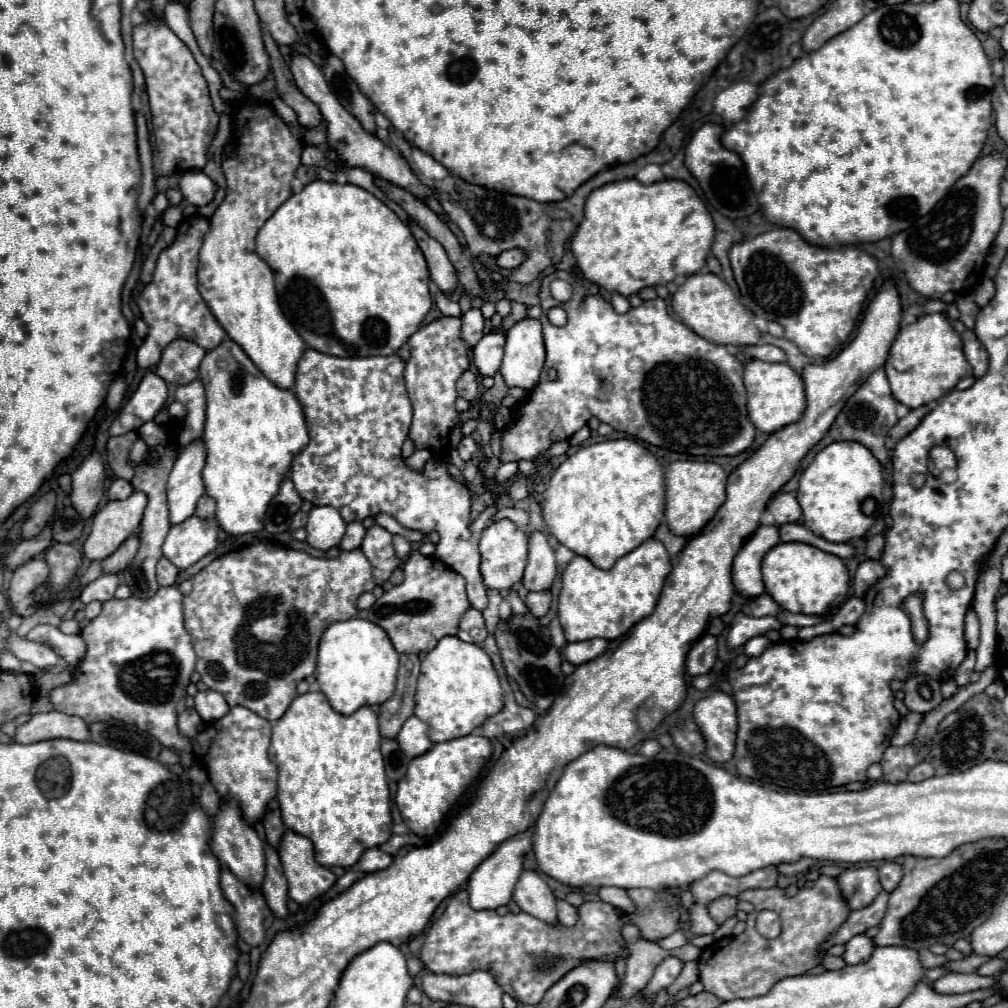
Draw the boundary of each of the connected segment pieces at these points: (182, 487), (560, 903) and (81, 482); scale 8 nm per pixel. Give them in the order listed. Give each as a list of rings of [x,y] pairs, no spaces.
[[[204,439],[180,447],[178,459],[174,461],[166,485],[172,525],[178,525],[194,515],[196,503],[204,495],[204,483],[202,483],[204,463],[206,463]]]
[[[558,899],[556,907],[558,907],[558,921],[564,923],[564,925],[568,925],[568,927],[572,927],[576,923],[576,919],[578,919],[576,909],[570,903],[566,903],[564,899]]]
[[[92,451],[86,461],[72,473],[72,505],[74,509],[84,517],[92,517],[94,509],[98,507],[102,495],[104,495],[104,481],[106,471],[104,463],[98,451]]]

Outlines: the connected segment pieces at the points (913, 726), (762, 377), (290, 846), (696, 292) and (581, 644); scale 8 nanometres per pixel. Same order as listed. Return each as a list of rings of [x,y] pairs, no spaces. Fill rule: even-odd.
[[[912,711],[906,713],[902,717],[902,721],[900,721],[900,725],[898,725],[898,731],[896,731],[894,739],[892,739],[892,745],[908,745],[914,739],[920,721],[922,721],[920,713],[912,713]]]
[[[750,359],[744,369],[744,385],[748,391],[748,413],[756,429],[764,433],[774,433],[784,425],[796,423],[806,409],[804,381],[788,363],[766,363]]]
[[[286,831],[282,837],[280,861],[288,879],[290,899],[298,905],[308,905],[324,895],[336,881],[330,869],[316,863],[312,841],[294,831]]]
[[[714,273],[688,275],[686,281],[672,295],[674,313],[700,337],[720,343],[720,345],[756,345],[760,339],[760,331],[752,321],[750,311],[740,303],[740,299],[732,293],[726,281],[722,281]]]
[[[588,639],[588,641],[576,641],[576,643],[568,643],[564,649],[564,657],[572,663],[572,665],[582,665],[586,661],[592,661],[596,657],[600,657],[608,647],[606,639]]]

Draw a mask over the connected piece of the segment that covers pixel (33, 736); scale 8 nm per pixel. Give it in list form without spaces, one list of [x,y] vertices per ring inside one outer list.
[[[60,711],[50,713],[38,713],[32,715],[32,719],[18,727],[14,741],[16,743],[36,743],[36,741],[48,741],[48,739],[74,739],[74,741],[88,741],[90,731],[88,723],[80,717],[70,717]]]

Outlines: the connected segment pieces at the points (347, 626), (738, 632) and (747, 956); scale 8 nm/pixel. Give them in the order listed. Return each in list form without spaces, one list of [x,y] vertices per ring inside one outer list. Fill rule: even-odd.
[[[358,617],[336,621],[324,631],[320,639],[314,675],[332,709],[342,715],[352,715],[364,705],[380,705],[392,697],[396,691],[398,657],[400,655],[394,649],[388,633],[384,633],[380,625]]]
[[[738,613],[734,617],[734,623],[726,635],[726,647],[728,649],[738,649],[742,647],[748,639],[764,635],[768,631],[778,631],[782,625],[776,617],[748,617]]]
[[[820,875],[810,889],[800,889],[794,897],[786,897],[782,889],[772,887],[744,891],[738,895],[738,899],[754,905],[754,911],[748,913],[744,933],[716,941],[700,955],[700,981],[704,983],[706,991],[718,995],[722,1001],[764,995],[768,989],[772,989],[772,985],[776,985],[776,981],[790,975],[802,975],[820,965],[824,955],[818,953],[818,945],[846,921],[850,911],[836,881],[826,875]],[[762,909],[772,909],[780,915],[782,933],[776,939],[764,939],[758,931],[754,931],[756,915]]]

